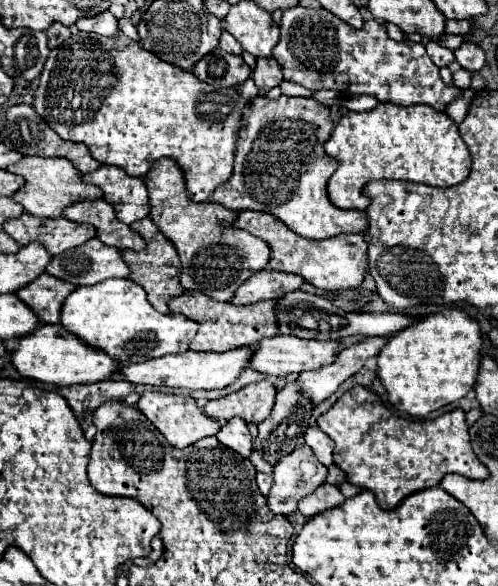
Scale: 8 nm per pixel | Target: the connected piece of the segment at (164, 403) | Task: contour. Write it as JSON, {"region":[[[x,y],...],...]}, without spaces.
{"region":[[[146,390],[140,400],[136,402],[136,408],[162,432],[162,436],[174,446],[174,448],[186,448],[206,436],[216,436],[222,424],[218,420],[210,420],[198,406],[192,396],[178,396],[178,394],[164,394]]]}

